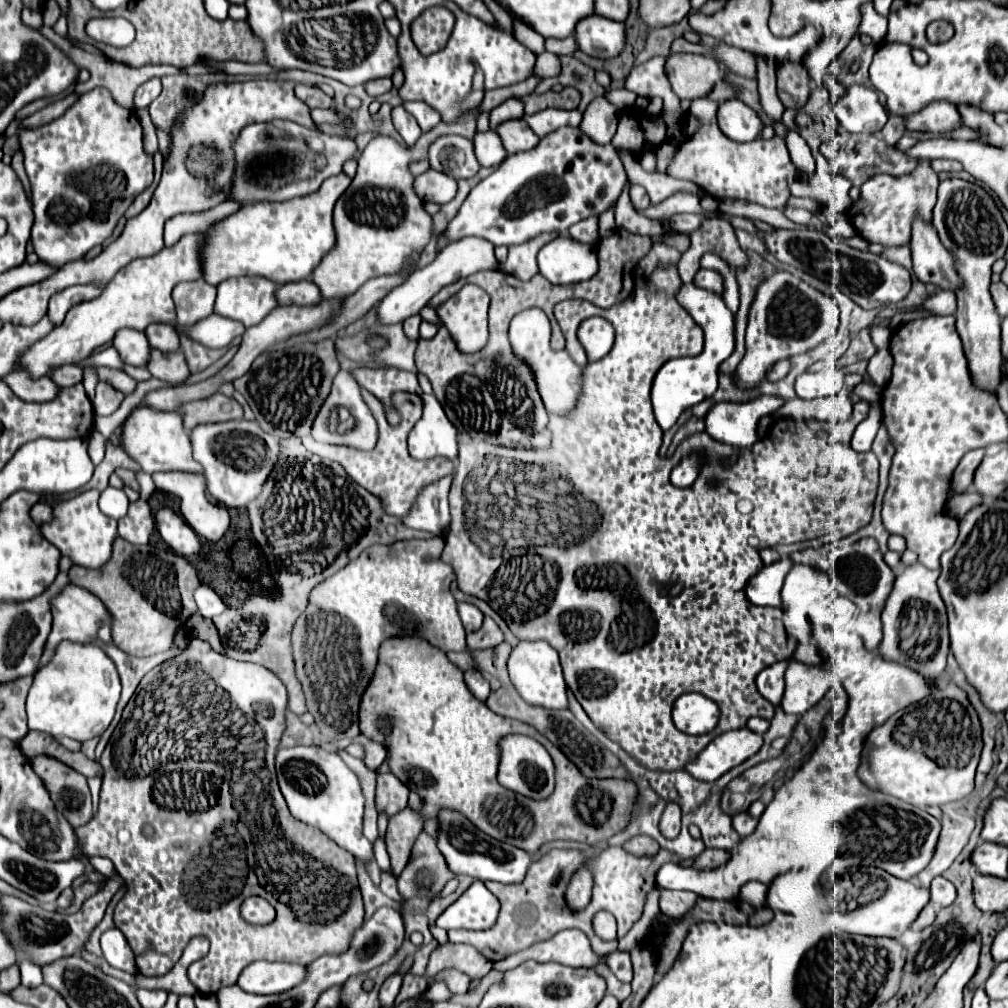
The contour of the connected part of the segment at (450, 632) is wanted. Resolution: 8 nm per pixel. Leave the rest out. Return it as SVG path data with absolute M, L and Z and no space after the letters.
M442 537L430 539L410 539L392 545L372 545L358 559L354 559L344 571L332 575L332 579L322 581L310 593L310 607L306 611L328 611L328 615L338 615L346 619L350 627L358 627L358 651L362 651L362 671L372 671L378 665L378 649L384 641L392 637L422 637L430 645L448 651L466 651L466 635L458 615L458 603L450 593L450 583L456 581L454 569L442 563L440 555L444 549Z

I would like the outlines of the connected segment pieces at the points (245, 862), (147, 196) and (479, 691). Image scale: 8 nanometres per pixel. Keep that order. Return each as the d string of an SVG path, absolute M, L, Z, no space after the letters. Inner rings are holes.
M192 639L176 659L154 667L128 701L122 721L100 759L104 779L98 813L88 825L76 827L74 833L78 839L76 855L110 859L116 873L126 881L126 895L116 905L114 923L134 951L136 967L142 975L154 977L168 973L184 953L188 941L196 935L204 935L210 941L210 953L188 967L188 977L200 993L216 995L222 985L236 985L240 973L254 961L312 963L326 953L338 955L346 951L350 935L362 925L364 901L358 887L354 855L338 847L316 827L294 819L280 789L268 789L268 783L274 783L274 787L278 783L274 759L286 729L286 709L286 687L270 669L230 659L216 653L200 639ZM202 675L206 675L218 691L226 691L230 703L262 731L262 739L266 739L266 755L262 755L262 763L266 763L266 783L250 783L250 787L242 787L242 791L238 791L238 783L206 783L202 771L194 775L194 759L182 759L182 767L178 767L178 759L174 759L170 751L158 751L158 715L162 715L162 703L166 703L166 679L170 679L170 699L174 699L178 687L190 687L190 679L198 683ZM144 825L152 825L152 837L144 835ZM252 895L266 899L276 909L272 923L254 925L242 919L240 905Z
M152 183L148 189L144 189L136 199L134 199L134 203L132 203L132 207L126 211L126 219L130 219L130 217L134 217L134 215L138 215L148 203L150 203L150 199L152 199L152 193L154 193L154 187L156 187L156 183Z
M470 669L464 673L464 679L466 679L466 685L468 689L480 699L480 701L486 701L488 695L490 695L490 683L482 677L482 673L478 669Z

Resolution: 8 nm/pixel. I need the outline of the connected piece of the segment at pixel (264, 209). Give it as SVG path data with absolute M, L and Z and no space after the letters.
M340 173L322 183L322 187L306 199L284 203L256 203L238 209L234 215L210 227L210 247L206 247L206 281L220 285L226 279L242 275L260 275L276 283L294 283L310 279L320 261L334 249L336 231L332 211L338 197L350 185L350 177Z

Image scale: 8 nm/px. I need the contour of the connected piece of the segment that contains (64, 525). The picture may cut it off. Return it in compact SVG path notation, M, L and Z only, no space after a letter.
M88 489L68 501L62 501L58 505L54 505L54 521L48 525L42 525L42 535L46 535L46 539L58 547L58 551L66 557L70 557L76 565L80 567L88 567L88 569L98 569L104 563L110 561L112 557L112 545L118 537L116 531L116 521L106 517L100 509L98 509L98 497L100 491L96 489Z

